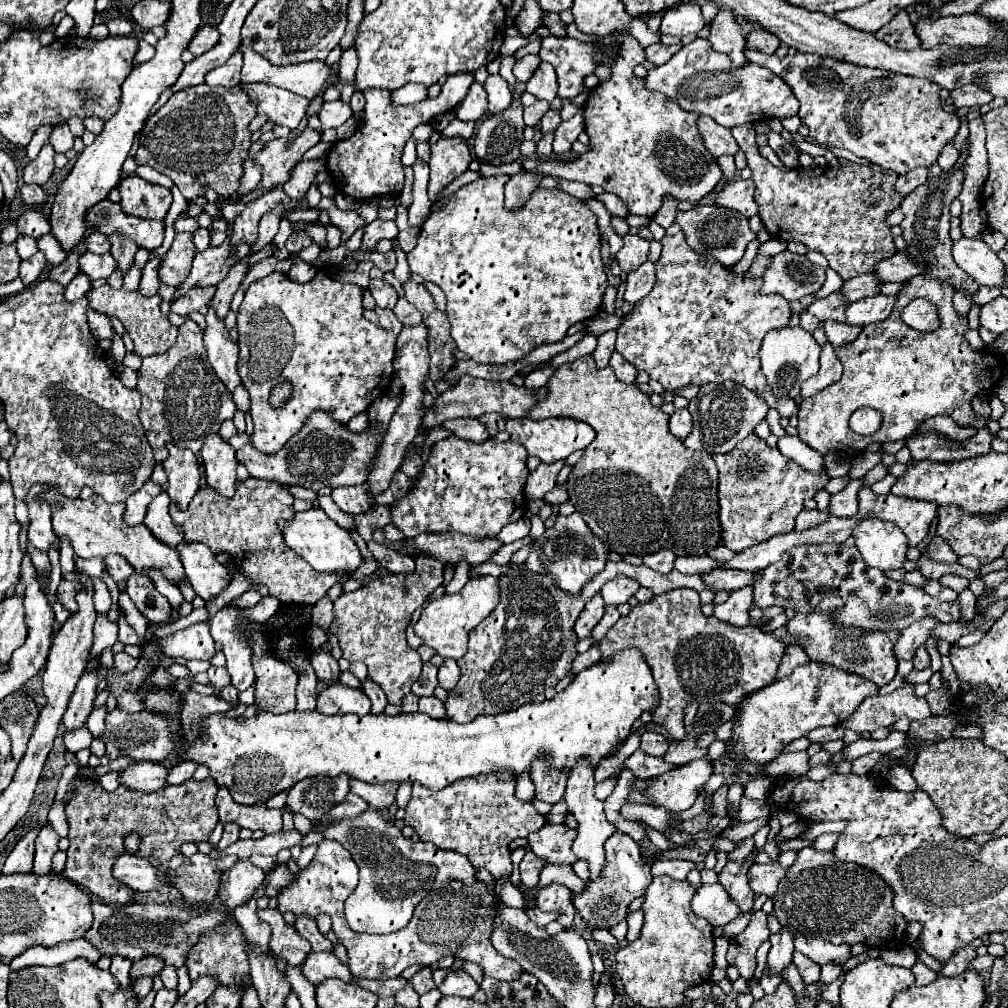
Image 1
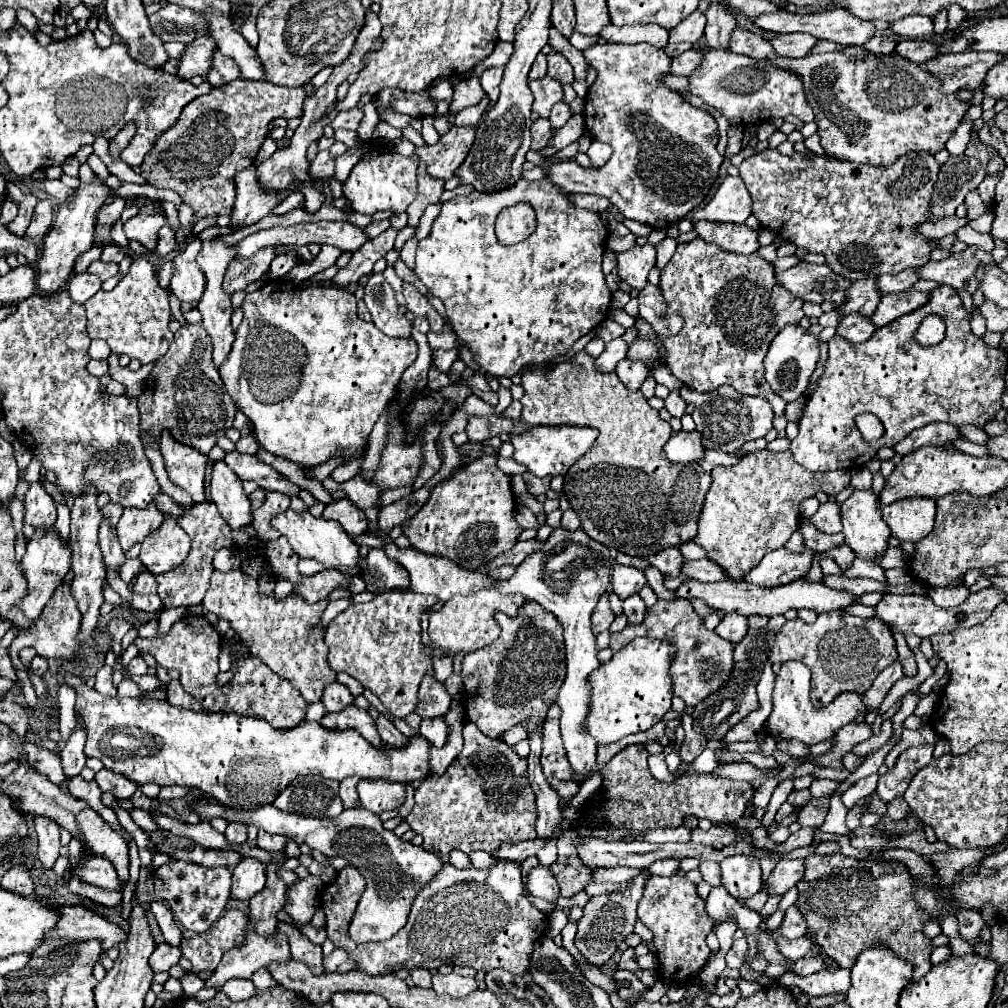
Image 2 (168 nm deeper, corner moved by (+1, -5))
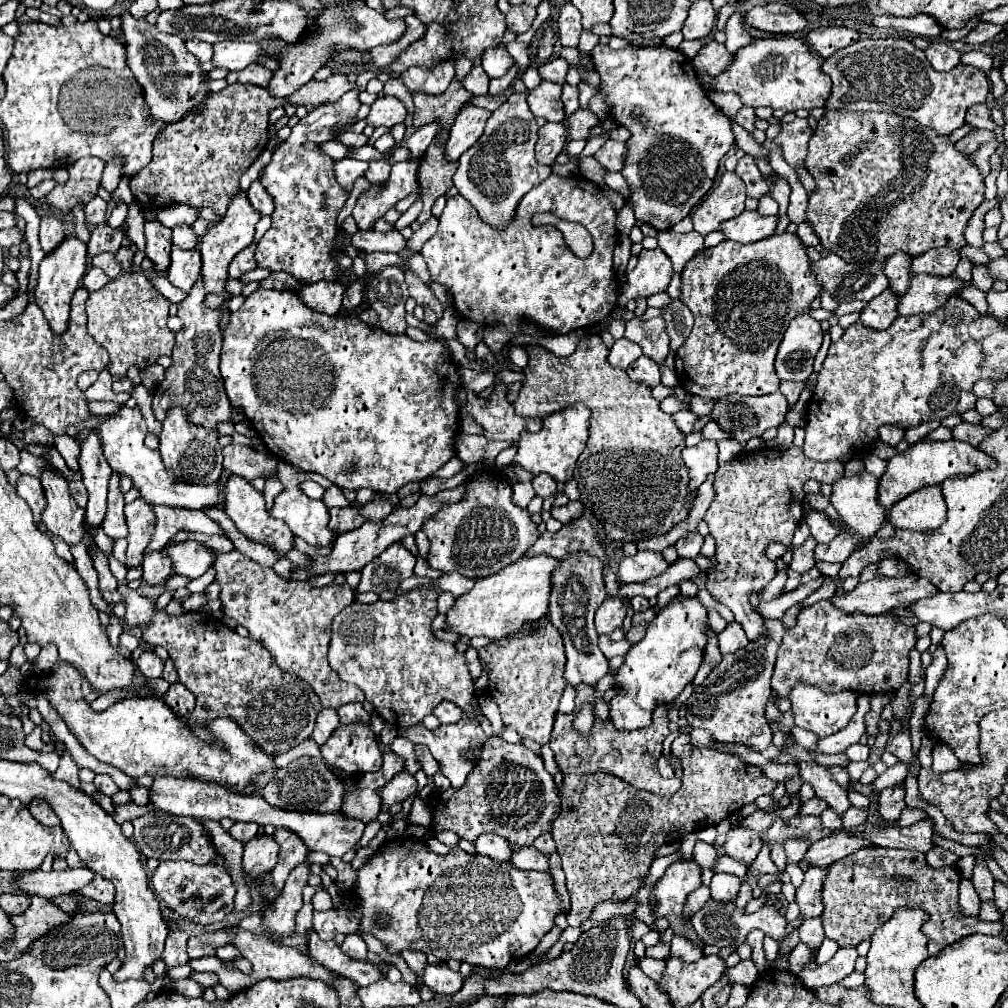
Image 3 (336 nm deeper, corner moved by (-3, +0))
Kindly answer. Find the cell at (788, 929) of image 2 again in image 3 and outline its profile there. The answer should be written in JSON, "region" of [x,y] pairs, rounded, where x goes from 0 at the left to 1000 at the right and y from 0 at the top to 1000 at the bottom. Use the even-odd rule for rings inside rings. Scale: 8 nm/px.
{"region":[[[804,859],[796,879],[790,883],[790,895],[794,899],[796,911],[804,911],[804,909],[813,909],[815,907],[815,903],[817,903],[815,877],[819,873],[819,867],[821,867],[821,861]]]}

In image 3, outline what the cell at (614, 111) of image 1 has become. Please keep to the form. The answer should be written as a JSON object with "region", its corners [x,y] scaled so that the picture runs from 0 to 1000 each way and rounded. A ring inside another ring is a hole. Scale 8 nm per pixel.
{"region":[[[593,44],[585,52],[585,56],[591,65],[591,71],[597,77],[595,91],[601,95],[605,103],[605,115],[627,131],[627,137],[621,141],[623,155],[617,175],[627,187],[625,200],[629,202],[631,218],[641,220],[651,228],[665,228],[669,222],[681,216],[687,210],[687,206],[706,187],[714,159],[728,143],[724,117],[704,101],[700,89],[696,87],[690,75],[687,58],[679,56],[675,50],[667,50],[661,46],[649,48],[623,46],[617,50],[607,50],[605,46]]]}

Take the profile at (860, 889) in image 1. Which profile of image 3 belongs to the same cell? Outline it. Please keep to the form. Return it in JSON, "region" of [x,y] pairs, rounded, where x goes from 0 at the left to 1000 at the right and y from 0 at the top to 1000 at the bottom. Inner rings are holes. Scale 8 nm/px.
{"region":[[[855,841],[835,855],[821,859],[821,869],[815,883],[817,893],[817,923],[819,929],[831,935],[831,938],[851,938],[855,933],[863,933],[871,917],[877,917],[889,901],[903,899],[915,901],[923,907],[923,913],[915,921],[921,929],[923,948],[931,946],[944,935],[962,927],[984,927],[992,929],[992,915],[974,915],[970,909],[952,909],[950,899],[950,875],[952,865],[948,859],[927,863],[919,857],[915,845],[909,843],[885,843],[885,841]],[[885,869],[901,869],[901,875],[887,875]],[[895,893],[895,895],[893,895]],[[950,907],[950,909],[948,909]]]}

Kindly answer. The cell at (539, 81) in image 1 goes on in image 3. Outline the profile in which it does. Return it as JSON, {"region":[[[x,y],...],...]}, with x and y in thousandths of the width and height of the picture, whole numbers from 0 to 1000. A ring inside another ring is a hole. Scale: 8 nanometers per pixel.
{"region":[[[540,79],[534,85],[534,89],[526,91],[524,105],[532,115],[542,117],[544,121],[560,121],[562,113],[560,113],[560,103],[556,99],[556,93],[558,93],[558,85]]]}

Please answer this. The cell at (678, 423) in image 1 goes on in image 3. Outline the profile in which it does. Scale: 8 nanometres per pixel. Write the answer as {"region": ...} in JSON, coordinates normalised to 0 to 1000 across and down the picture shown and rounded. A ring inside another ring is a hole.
{"region":[[[696,437],[688,444],[679,444],[677,456],[685,468],[685,488],[681,498],[687,498],[690,494],[692,482],[700,476],[700,472],[712,466],[712,442],[706,437]]]}

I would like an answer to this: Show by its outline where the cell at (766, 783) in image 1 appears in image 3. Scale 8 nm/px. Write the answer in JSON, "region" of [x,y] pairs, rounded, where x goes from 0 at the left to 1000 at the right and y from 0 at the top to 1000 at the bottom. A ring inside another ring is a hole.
{"region":[[[760,615],[760,623],[764,633],[752,633],[752,637],[744,637],[740,643],[732,645],[732,649],[720,649],[681,696],[681,714],[685,720],[702,724],[712,736],[738,738],[750,746],[756,746],[766,738],[766,724],[758,712],[758,700],[760,692],[766,688],[764,673],[770,657],[770,645],[780,629],[774,615]]]}

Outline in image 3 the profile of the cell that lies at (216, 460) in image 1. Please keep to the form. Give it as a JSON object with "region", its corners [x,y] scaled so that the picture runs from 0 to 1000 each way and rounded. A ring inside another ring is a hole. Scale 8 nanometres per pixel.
{"region":[[[228,472],[224,476],[224,480],[222,480],[222,492],[224,492],[222,508],[232,518],[236,528],[240,528],[246,536],[258,538],[258,540],[266,542],[268,546],[272,546],[276,550],[284,550],[284,548],[288,548],[292,544],[292,530],[290,530],[290,526],[280,516],[274,516],[274,514],[270,514],[266,510],[266,506],[262,502],[260,488],[252,486],[246,476],[236,474],[236,472]]]}

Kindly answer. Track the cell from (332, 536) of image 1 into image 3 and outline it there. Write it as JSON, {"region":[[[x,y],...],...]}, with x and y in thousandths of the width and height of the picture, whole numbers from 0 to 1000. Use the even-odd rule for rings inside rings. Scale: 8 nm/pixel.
{"region":[[[276,456],[276,466],[274,466],[274,468],[276,468],[276,476],[282,480],[282,486],[272,494],[272,502],[270,502],[268,510],[270,510],[272,514],[276,514],[276,516],[282,516],[282,518],[288,522],[288,526],[290,526],[296,534],[304,536],[306,540],[315,542],[315,544],[327,542],[327,538],[331,536],[331,530],[325,526],[325,518],[327,518],[325,504],[321,502],[319,496],[310,496],[310,494],[306,494],[306,492],[298,486],[298,480],[304,476],[310,476],[323,485],[327,483],[329,479],[316,470],[300,468],[300,466],[296,466],[294,462],[288,462],[288,460],[280,458],[280,456]]]}

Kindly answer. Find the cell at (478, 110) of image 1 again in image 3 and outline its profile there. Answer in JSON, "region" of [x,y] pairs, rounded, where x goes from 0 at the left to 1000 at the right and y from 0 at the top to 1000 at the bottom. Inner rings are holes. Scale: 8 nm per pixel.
{"region":[[[468,65],[468,69],[460,75],[458,83],[464,91],[468,91],[470,95],[480,95],[484,93],[484,73],[478,69],[478,65]]]}

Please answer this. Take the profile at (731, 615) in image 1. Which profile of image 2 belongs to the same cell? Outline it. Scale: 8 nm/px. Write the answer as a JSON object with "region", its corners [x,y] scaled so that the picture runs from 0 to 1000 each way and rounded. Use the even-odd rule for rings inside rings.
{"region":[[[726,606],[720,608],[714,616],[714,620],[710,622],[710,628],[716,630],[718,634],[724,634],[726,638],[734,638],[738,634],[738,630],[742,628],[742,612]]]}

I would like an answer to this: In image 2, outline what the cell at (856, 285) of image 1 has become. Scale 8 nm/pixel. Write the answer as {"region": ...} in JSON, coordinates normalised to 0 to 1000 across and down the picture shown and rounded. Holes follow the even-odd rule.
{"region":[[[895,269],[891,273],[873,273],[869,277],[869,287],[875,291],[875,293],[881,293],[881,291],[895,291],[899,287],[903,287],[907,281],[911,279],[911,275],[907,273],[907,269]]]}

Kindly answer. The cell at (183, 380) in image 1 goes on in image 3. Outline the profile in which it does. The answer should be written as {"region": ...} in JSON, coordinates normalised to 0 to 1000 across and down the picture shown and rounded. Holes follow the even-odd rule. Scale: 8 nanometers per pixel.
{"region":[[[198,274],[177,306],[177,315],[181,315],[183,325],[175,331],[175,343],[171,349],[173,361],[165,367],[163,379],[155,383],[151,407],[157,419],[165,415],[165,409],[171,403],[181,403],[188,411],[188,419],[200,419],[204,421],[204,425],[214,425],[216,419],[228,417],[230,403],[224,395],[220,373],[216,367],[218,343],[220,343],[220,331],[216,321],[220,310],[202,304],[204,292],[206,290],[202,288],[202,274]]]}

